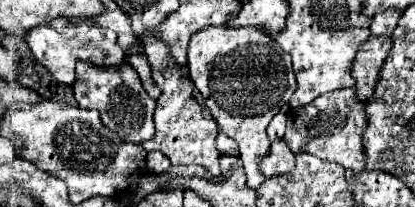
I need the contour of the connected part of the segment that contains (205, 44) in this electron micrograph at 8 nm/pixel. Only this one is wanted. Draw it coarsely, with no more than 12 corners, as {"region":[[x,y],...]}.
{"region":[[205,27],[189,77],[239,143],[247,187],[265,177],[267,125],[297,89],[259,27]]}

